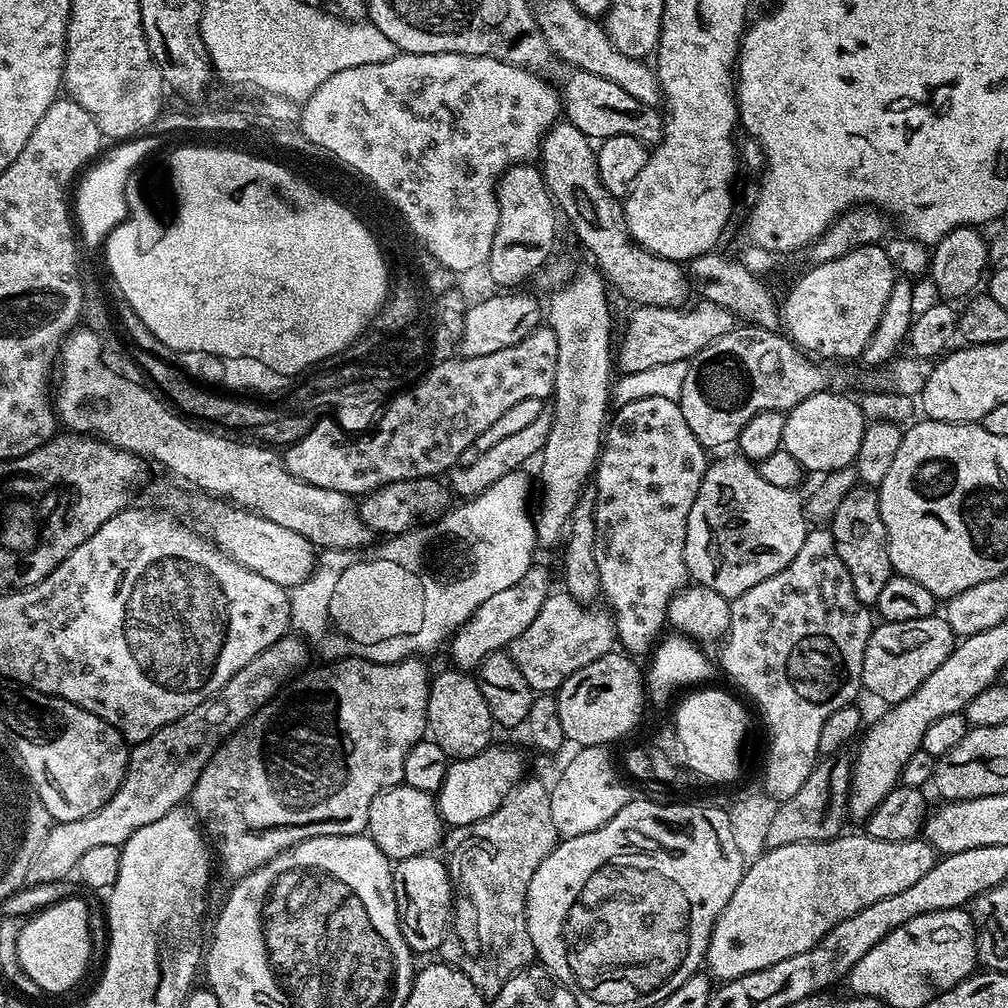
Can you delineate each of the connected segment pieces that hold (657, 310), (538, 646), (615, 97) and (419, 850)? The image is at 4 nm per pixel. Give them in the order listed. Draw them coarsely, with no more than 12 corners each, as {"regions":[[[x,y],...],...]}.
{"regions":[[[703,298],[633,307],[616,352],[626,374],[689,361],[737,327]],[[553,591],[510,645],[533,693],[613,651],[612,613]],[[579,70],[558,84],[562,112],[589,140],[664,137],[659,107]],[[397,784],[370,802],[367,835],[389,860],[431,853],[431,792]]]}

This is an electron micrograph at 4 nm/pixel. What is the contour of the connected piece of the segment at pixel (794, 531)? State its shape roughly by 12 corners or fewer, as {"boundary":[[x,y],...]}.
{"boundary":[[713,459],[686,522],[689,577],[731,598],[790,566],[799,491]]}

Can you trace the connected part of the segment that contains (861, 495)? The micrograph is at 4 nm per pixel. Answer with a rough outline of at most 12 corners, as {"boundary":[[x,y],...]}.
{"boundary":[[850,489],[830,521],[854,594],[874,606],[893,576],[880,498]]}

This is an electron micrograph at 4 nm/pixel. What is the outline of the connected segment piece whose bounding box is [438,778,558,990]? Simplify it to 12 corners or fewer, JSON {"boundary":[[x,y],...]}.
{"boundary":[[521,780],[446,856],[438,949],[476,988],[536,960],[526,890],[558,843],[549,785]]}

